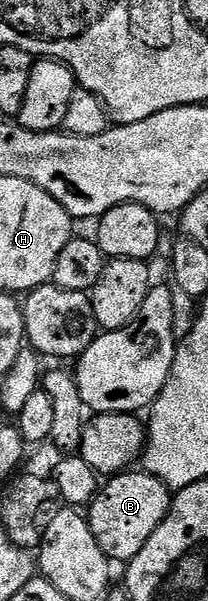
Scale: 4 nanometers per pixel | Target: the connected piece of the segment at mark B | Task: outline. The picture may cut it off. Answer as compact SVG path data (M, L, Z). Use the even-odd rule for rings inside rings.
M124 470L112 475L111 480L95 493L95 499L86 509L87 524L93 530L97 542L108 561L130 561L132 556L141 554L141 546L149 542L153 530L161 526L167 517L173 499L172 489L163 481L142 470Z

